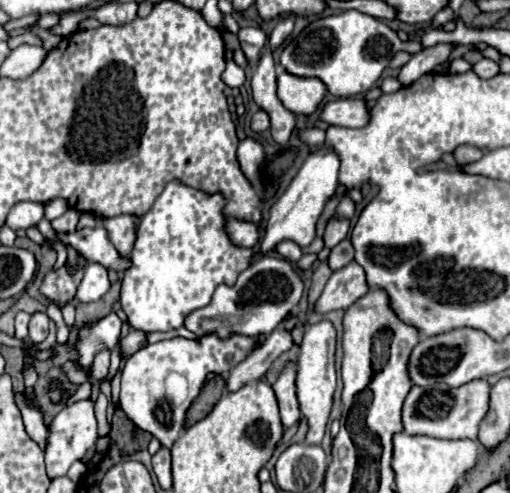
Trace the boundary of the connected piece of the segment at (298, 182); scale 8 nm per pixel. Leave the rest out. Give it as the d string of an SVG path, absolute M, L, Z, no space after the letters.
M320 147L320 149L316 149L314 153L308 155L304 165L300 167L298 175L292 179L290 187L270 207L270 215L268 215L268 221L266 221L264 235L262 235L260 243L258 243L258 249L254 251L256 257L266 255L280 241L286 241L286 239L292 239L300 247L306 247L306 245L310 245L314 241L314 237L316 237L316 221L318 221L326 201L334 195L336 185L338 185L338 167L340 167L340 161L338 161L336 153L330 151L330 149Z

